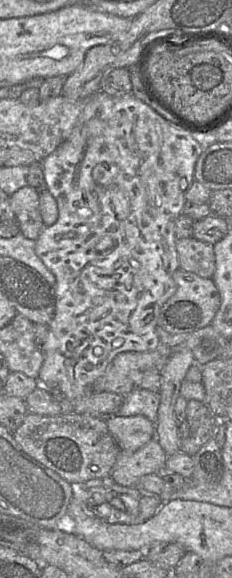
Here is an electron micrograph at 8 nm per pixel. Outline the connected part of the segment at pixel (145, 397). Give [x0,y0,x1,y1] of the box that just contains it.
[117,387,159,425]

